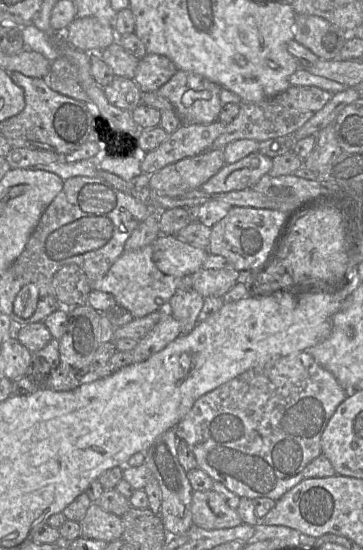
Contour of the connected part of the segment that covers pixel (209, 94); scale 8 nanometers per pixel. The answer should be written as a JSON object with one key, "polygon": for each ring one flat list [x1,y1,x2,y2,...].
{"polygon":[[177,70,171,79,161,86,156,93,171,102,182,125,210,124,218,120,222,109,221,89,218,84,199,74]]}

